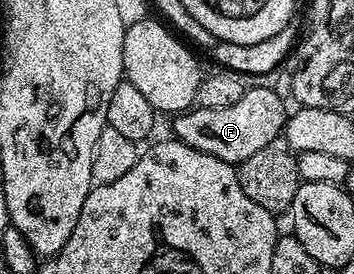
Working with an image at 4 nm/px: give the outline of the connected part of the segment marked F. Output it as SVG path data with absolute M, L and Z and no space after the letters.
M270 86L247 87L244 98L232 106L216 110L197 106L173 117L173 139L186 143L196 150L204 151L228 164L241 166L248 158L265 153L274 139L283 135L288 119L287 101L275 94Z

